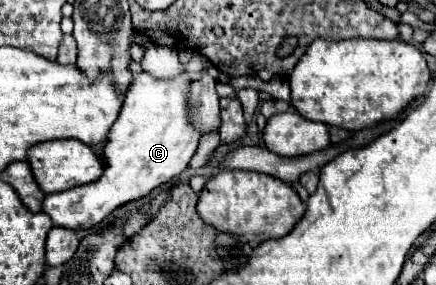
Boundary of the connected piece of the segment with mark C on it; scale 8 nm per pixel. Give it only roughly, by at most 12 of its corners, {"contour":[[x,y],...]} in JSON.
{"contour":[[187,71],[135,73],[103,177],[47,195],[89,229],[185,171],[201,139]]}

